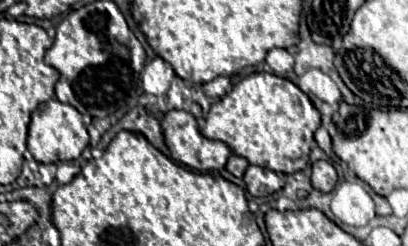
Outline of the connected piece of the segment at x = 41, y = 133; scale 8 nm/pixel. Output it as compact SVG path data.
M52 98L40 104L36 112L32 114L32 120L28 126L28 150L34 156L34 160L42 164L52 164L60 160L76 160L82 154L82 150L88 146L88 140L90 138L82 122L82 114L70 104L62 104L60 100Z

